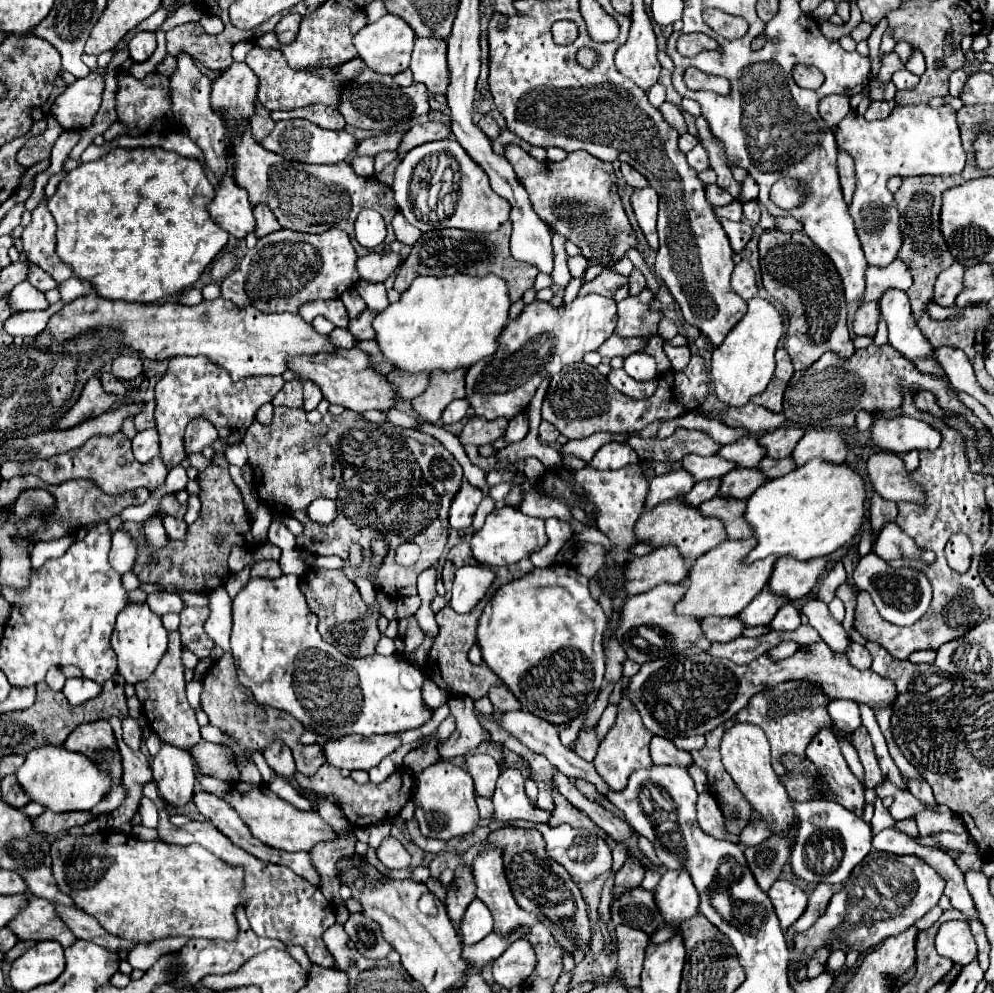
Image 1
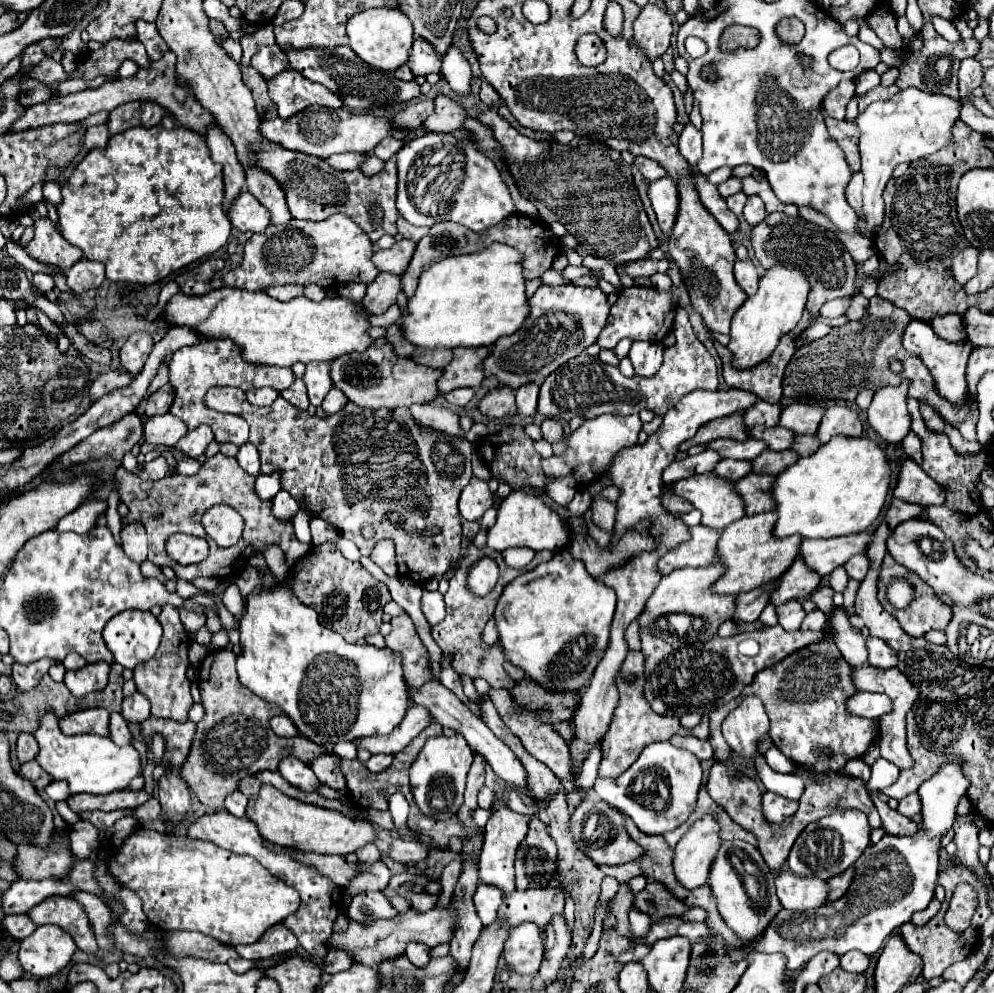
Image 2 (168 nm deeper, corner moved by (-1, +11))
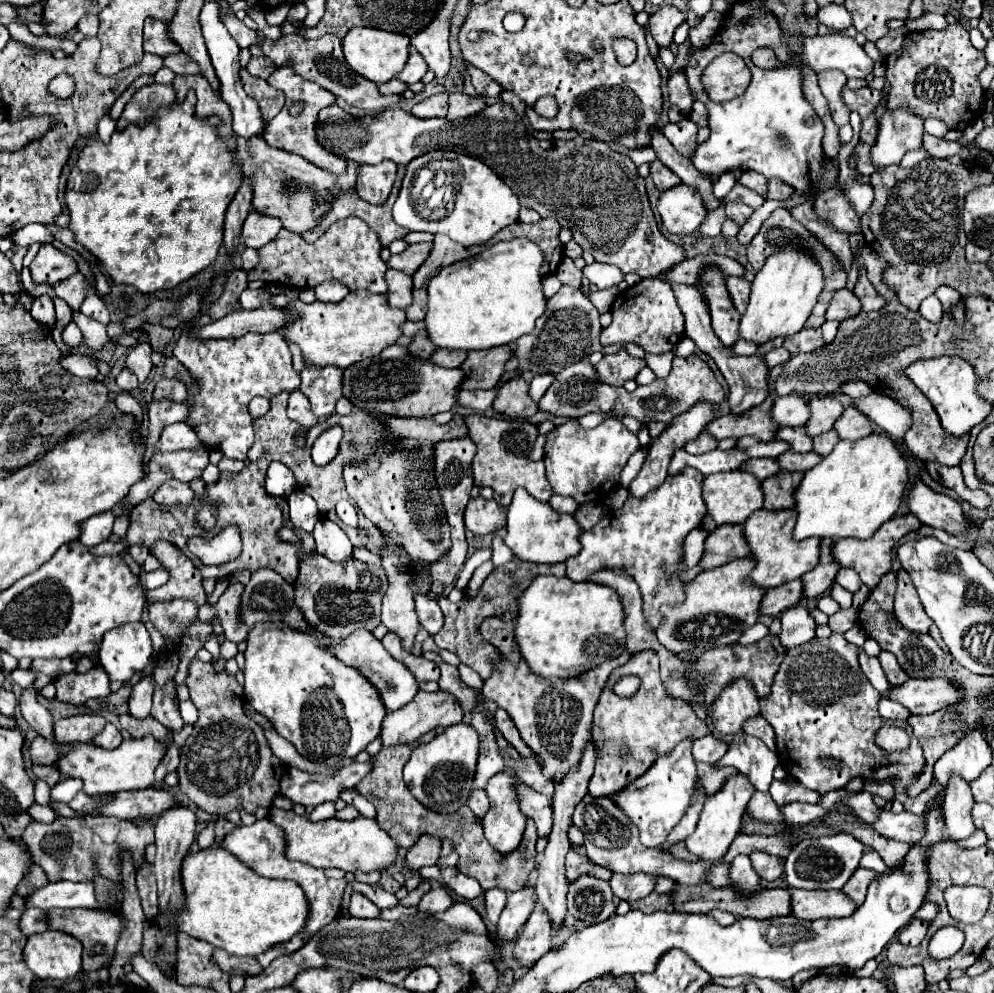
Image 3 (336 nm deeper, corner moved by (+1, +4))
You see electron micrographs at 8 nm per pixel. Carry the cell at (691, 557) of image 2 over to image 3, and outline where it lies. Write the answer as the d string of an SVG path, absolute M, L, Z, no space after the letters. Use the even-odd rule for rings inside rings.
M724 525L708 533L704 541L704 555L700 559L702 571L720 567L740 557L748 557L748 545L744 545L744 535L740 529L742 525Z

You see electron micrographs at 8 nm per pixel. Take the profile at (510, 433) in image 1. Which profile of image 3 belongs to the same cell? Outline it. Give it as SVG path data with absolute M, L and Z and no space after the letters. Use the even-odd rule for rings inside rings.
M536 375L532 381L530 381L530 389L528 389L528 395L532 401L540 401L540 397L546 393L548 385L554 381L554 375Z

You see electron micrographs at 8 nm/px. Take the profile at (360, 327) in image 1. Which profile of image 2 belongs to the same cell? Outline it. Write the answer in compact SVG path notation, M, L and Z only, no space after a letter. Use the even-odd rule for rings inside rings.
M380 272L378 278L368 286L362 304L372 314L384 314L396 302L396 296L400 292L402 292L400 276L390 272Z

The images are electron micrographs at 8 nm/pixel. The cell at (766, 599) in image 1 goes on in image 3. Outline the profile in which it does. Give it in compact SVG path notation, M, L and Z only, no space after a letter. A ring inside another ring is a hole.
M822 541L818 565L800 577L802 589L804 589L804 599L824 595L826 589L834 583L834 577L838 571L836 571L836 565L832 565L832 557L828 553L830 547L832 547L832 541Z

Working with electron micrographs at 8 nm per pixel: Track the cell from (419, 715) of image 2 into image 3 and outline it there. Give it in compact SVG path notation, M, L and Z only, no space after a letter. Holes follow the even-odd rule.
M420 691L412 703L392 711L386 715L384 719L384 731L382 731L382 747L396 747L396 745L408 745L408 743L414 743L416 739L420 739L422 735L426 735L428 731L432 729L438 729L438 727L450 727L450 725L456 725L460 721L468 719L464 715L464 711L460 709L460 705L456 705L456 699L450 697L448 693L444 691L438 691L438 693L424 693Z

